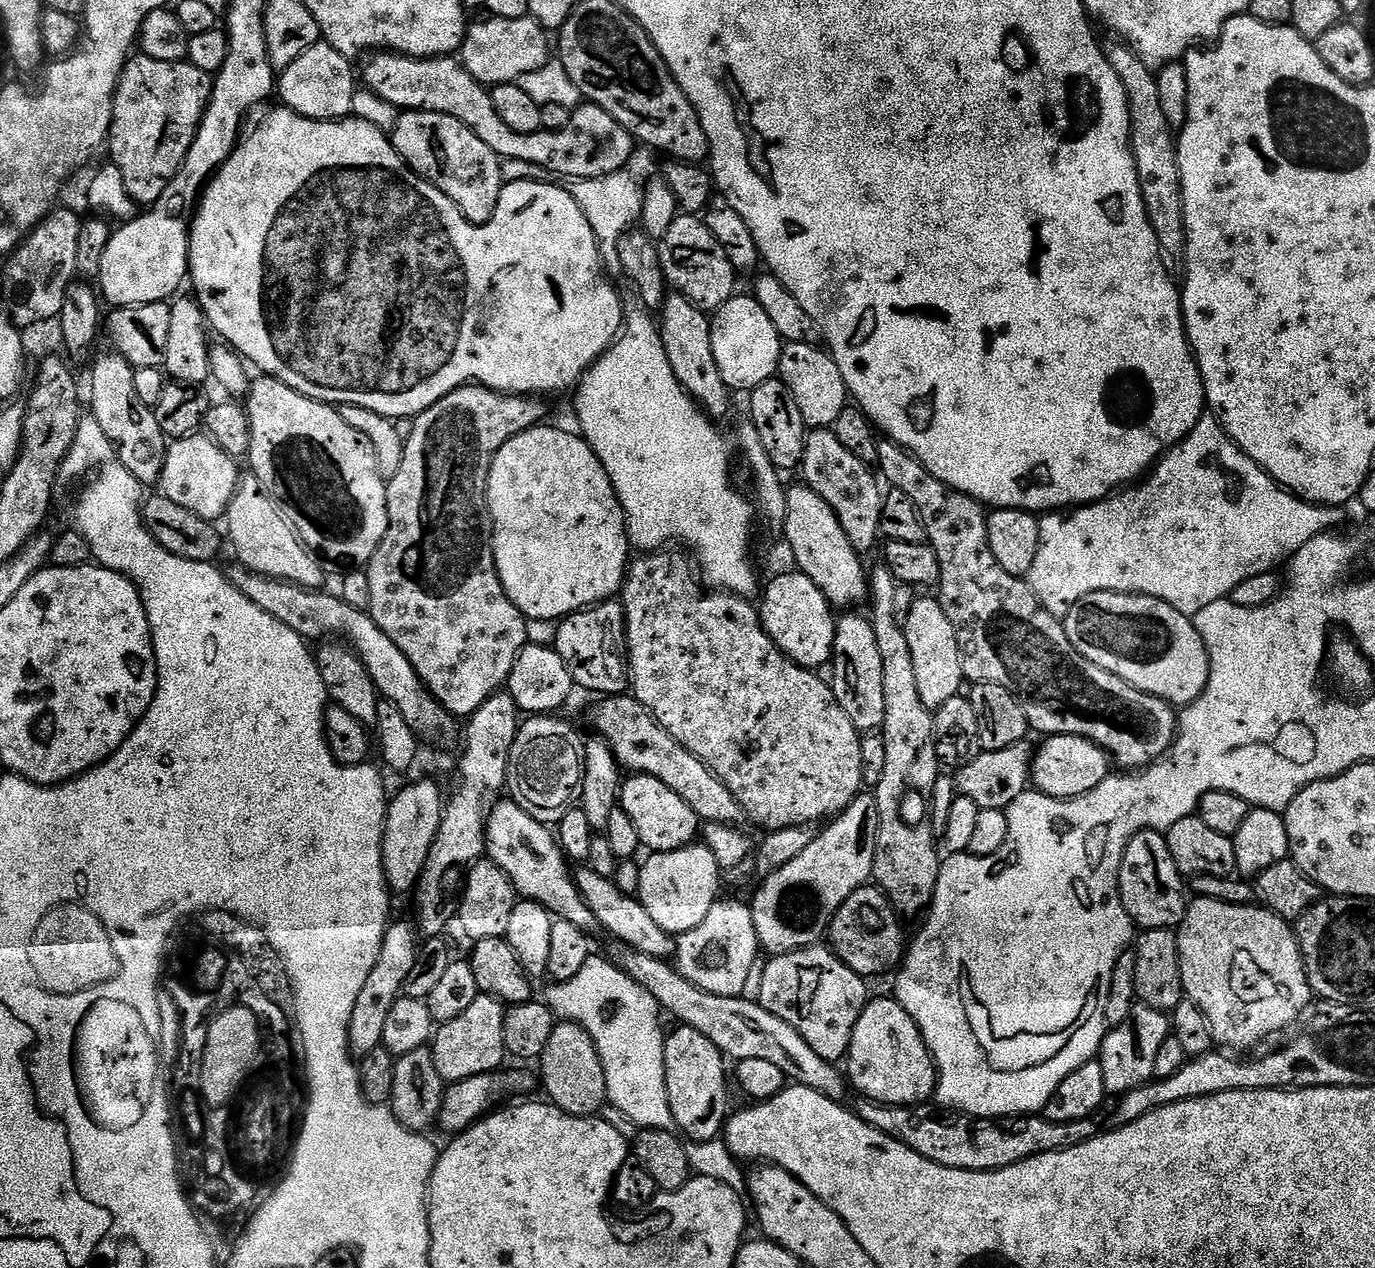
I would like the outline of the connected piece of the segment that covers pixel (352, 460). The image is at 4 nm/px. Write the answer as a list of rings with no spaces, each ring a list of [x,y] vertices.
[[[260,374],[257,377],[257,380],[255,377],[251,381],[246,393],[248,421],[252,431],[252,448],[248,451],[246,457],[246,463],[252,467],[249,469],[259,470],[261,473],[272,472],[272,484],[270,480],[272,498],[280,505],[282,514],[288,519],[290,526],[296,531],[301,542],[307,546],[309,552],[319,557],[329,569],[363,569],[374,558],[374,554],[378,550],[378,546],[383,542],[384,535],[388,529],[388,485],[380,476],[378,462],[374,454],[374,446],[370,446],[370,438],[366,438],[366,434],[358,434],[358,430],[354,430],[354,426],[346,426],[346,422],[342,422],[339,411],[333,405],[323,404],[321,400],[311,400],[310,397],[303,396],[300,392],[295,392],[290,386],[286,386],[280,380],[275,380],[272,376]]]

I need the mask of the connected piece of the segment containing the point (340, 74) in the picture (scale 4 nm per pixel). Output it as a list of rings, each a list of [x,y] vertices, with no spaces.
[[[326,43],[315,44],[306,50],[295,62],[290,62],[286,70],[278,76],[278,96],[281,96],[283,107],[289,108],[291,112],[296,112],[299,116],[305,116],[311,120],[342,120],[352,116],[352,105],[354,96],[358,89],[358,76],[352,72],[353,61],[347,56],[338,54],[334,46]]]

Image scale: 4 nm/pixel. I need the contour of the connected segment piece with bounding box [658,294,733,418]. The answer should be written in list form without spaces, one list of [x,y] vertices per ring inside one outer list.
[[[669,294],[664,299],[663,306],[658,309],[658,327],[666,358],[670,358],[670,370],[674,370],[674,378],[678,378],[680,385],[692,395],[693,400],[709,417],[726,415],[733,397],[726,382],[722,382],[722,374],[718,374],[718,362],[714,362],[712,321],[709,313],[695,308],[685,296]]]

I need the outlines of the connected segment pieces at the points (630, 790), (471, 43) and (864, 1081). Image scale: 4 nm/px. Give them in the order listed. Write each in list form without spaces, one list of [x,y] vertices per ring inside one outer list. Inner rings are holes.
[[[632,774],[621,783],[618,807],[626,814],[630,814],[630,822],[638,830],[641,845],[649,853],[673,852],[679,848],[686,848],[697,839],[696,831],[702,827],[699,816],[690,810],[690,806],[666,782],[658,782],[653,776]]]
[[[494,16],[480,19],[484,20],[478,21],[477,24],[476,21],[469,23],[468,30],[464,34],[464,47],[458,53],[466,71],[479,84],[485,86],[515,84],[527,72],[538,70],[543,64],[548,63],[549,33],[531,16],[518,18]]]
[[[891,995],[869,999],[868,1005],[858,1018],[858,1026],[854,1026],[854,1034],[850,1038],[846,1057],[846,1076],[851,1087],[860,1091],[865,1100],[873,1100],[879,1104],[916,1107],[928,1104],[936,1094],[936,1063],[910,1014],[902,1010],[902,1006]]]

